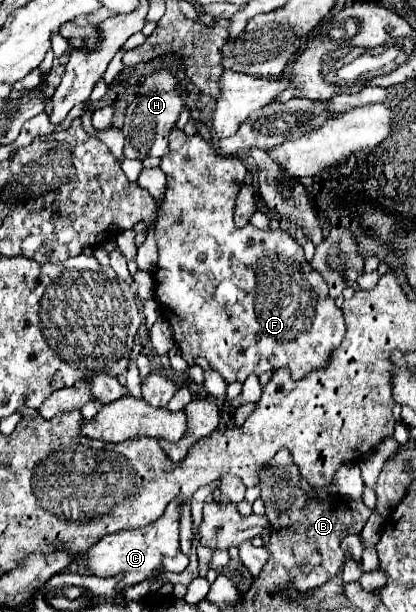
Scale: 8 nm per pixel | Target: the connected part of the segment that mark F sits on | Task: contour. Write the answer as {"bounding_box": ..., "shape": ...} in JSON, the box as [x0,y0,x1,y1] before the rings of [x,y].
{"bounding_box":[154,127,344,383],"shape":[[[172,127],[170,131],[170,153],[162,157],[162,163],[160,163],[160,169],[164,171],[168,183],[166,183],[166,195],[164,195],[164,203],[160,207],[160,213],[158,213],[158,223],[156,223],[156,241],[158,241],[158,262],[154,271],[154,299],[160,303],[160,313],[162,317],[172,325],[172,331],[174,331],[174,341],[178,345],[178,349],[182,351],[182,357],[188,365],[196,365],[196,359],[202,357],[208,361],[210,369],[218,371],[226,383],[244,383],[246,377],[250,373],[254,375],[260,375],[264,371],[274,371],[274,369],[280,369],[280,367],[288,367],[290,373],[292,373],[292,379],[302,379],[306,377],[310,371],[314,369],[322,369],[328,365],[330,361],[330,355],[332,351],[340,345],[342,337],[344,337],[344,317],[342,317],[342,311],[336,307],[336,301],[330,299],[328,295],[328,285],[324,281],[322,275],[314,273],[314,269],[310,267],[310,263],[304,259],[304,249],[296,243],[296,239],[282,231],[282,229],[268,229],[268,231],[260,231],[252,225],[246,225],[242,229],[238,229],[234,225],[234,209],[236,209],[236,195],[240,191],[240,187],[244,185],[244,177],[246,177],[246,167],[240,159],[236,157],[224,157],[224,155],[218,155],[212,145],[200,137],[200,135],[190,135],[186,137],[182,129],[178,127]]]}

